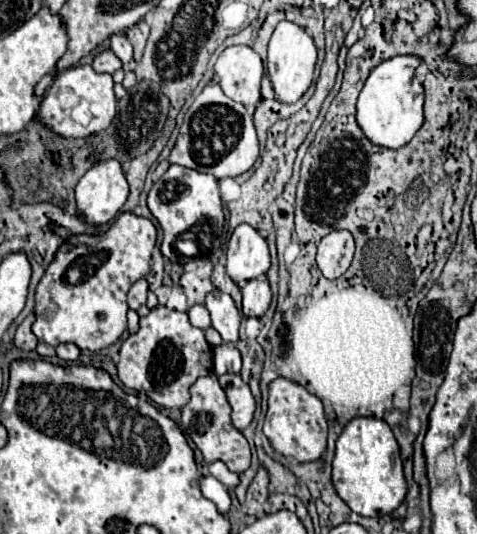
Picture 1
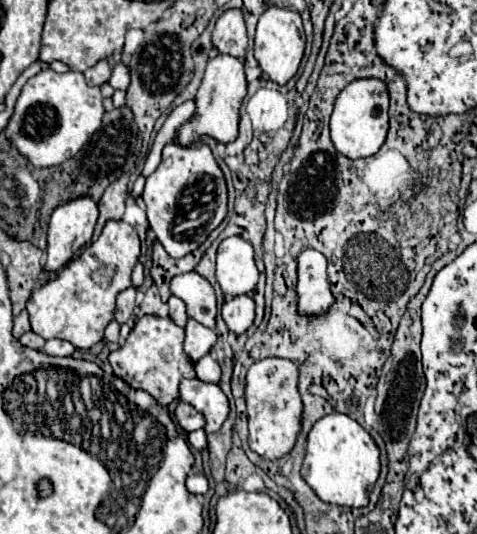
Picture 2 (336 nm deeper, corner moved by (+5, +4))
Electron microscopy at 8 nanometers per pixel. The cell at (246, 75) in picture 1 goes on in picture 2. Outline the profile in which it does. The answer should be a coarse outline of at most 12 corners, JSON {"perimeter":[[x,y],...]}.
{"perimeter":[[240,9],[218,17],[218,53],[246,59],[248,37]]}

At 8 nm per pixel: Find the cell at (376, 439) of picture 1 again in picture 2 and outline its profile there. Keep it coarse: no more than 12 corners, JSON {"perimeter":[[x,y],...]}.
{"perimeter":[[344,413],[314,423],[302,477],[324,503],[366,507],[380,449]]}

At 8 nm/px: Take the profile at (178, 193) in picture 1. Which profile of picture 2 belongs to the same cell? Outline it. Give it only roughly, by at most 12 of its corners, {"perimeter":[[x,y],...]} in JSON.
{"perimeter":[[168,143],[146,179],[150,229],[170,257],[226,217],[206,145]]}

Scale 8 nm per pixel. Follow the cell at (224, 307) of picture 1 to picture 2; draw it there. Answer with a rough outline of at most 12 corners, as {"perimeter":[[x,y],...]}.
{"perimeter":[[196,271],[170,281],[188,317],[214,329],[214,287]]}

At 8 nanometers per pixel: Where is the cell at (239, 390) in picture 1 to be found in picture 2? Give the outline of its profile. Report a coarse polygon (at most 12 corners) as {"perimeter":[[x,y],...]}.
{"perimeter":[[180,383],[180,401],[204,413],[206,433],[220,431],[230,413],[220,385]]}

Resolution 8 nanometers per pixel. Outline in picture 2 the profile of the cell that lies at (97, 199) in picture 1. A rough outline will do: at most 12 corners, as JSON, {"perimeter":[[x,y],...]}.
{"perimeter":[[62,203],[48,227],[46,273],[64,267],[90,241],[98,203]]}

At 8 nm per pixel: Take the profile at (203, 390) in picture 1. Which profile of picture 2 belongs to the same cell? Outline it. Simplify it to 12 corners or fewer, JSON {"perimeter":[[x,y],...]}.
{"perimeter":[[178,403],[174,415],[186,433],[204,429],[204,415]]}

